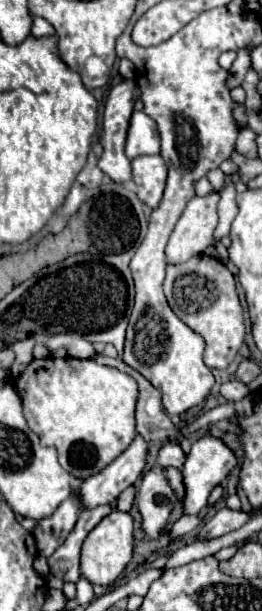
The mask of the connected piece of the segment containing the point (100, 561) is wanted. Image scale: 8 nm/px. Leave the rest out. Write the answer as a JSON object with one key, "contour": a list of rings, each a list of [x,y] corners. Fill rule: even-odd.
{"contour":[[[114,509],[88,533],[82,545],[80,571],[90,583],[110,585],[124,571],[124,567],[132,561],[132,551],[134,551],[134,519],[130,513],[122,513]]]}

